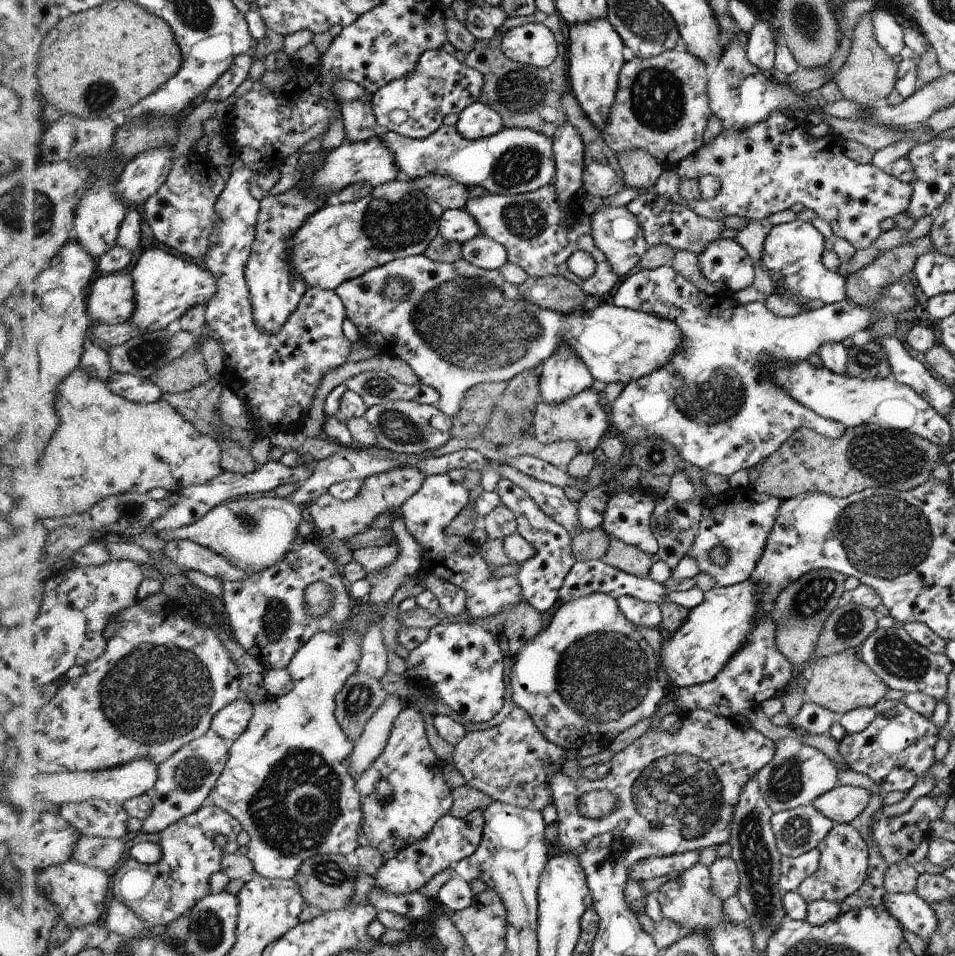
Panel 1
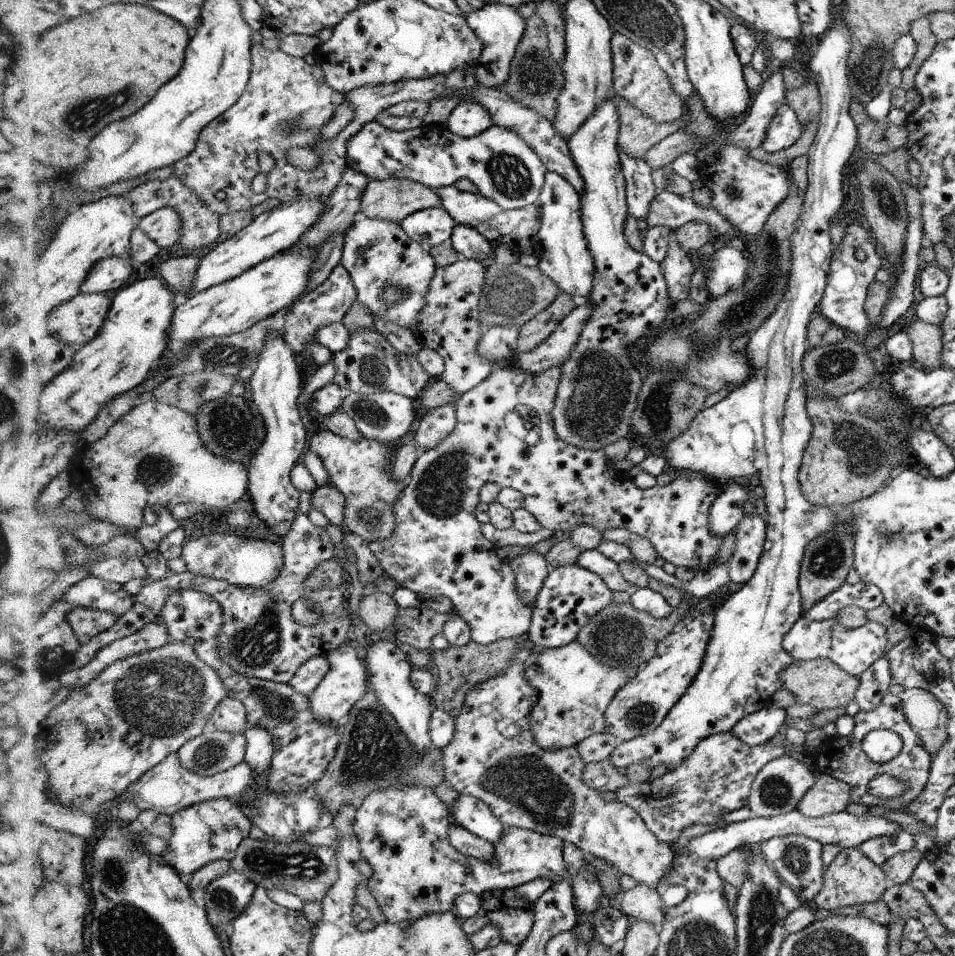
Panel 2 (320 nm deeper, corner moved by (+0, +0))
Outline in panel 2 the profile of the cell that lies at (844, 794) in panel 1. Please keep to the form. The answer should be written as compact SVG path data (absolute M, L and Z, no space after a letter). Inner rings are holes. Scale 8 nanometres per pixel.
M815 769L815 786L805 795L796 808L803 816L821 818L846 811L852 803L850 786L837 780L828 772Z

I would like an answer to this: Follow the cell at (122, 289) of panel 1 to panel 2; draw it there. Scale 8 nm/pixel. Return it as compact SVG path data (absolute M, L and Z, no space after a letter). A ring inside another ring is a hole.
M83 293L55 308L49 317L49 335L79 348L86 347L103 331L114 301L106 294Z

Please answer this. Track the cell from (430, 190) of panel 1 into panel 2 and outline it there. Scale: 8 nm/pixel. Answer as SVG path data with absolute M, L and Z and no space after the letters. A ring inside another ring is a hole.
M389 179L369 181L364 190L360 202L360 208L368 219L380 219L400 223L408 216L414 215L420 210L441 207L443 198L436 189L428 188L427 185L419 184L411 179Z

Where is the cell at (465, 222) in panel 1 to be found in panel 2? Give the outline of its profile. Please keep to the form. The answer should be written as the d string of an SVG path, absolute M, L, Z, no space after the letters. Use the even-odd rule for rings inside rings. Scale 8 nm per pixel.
M428 208L410 215L399 223L407 236L425 248L439 247L455 232L456 222L446 209Z

